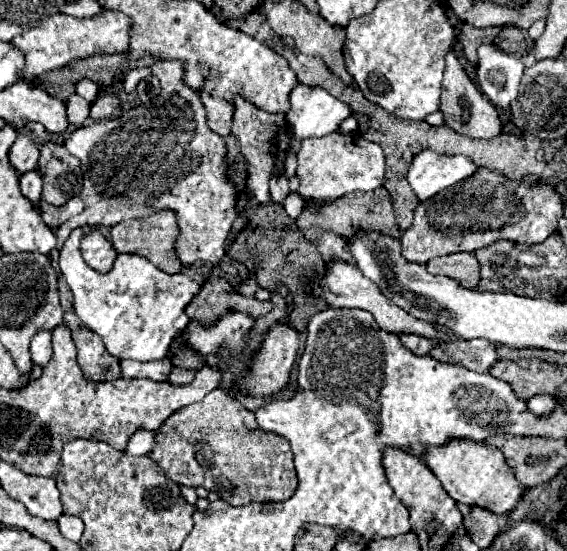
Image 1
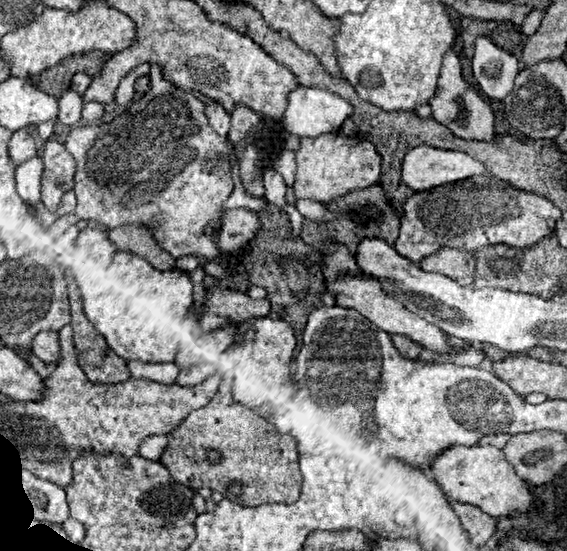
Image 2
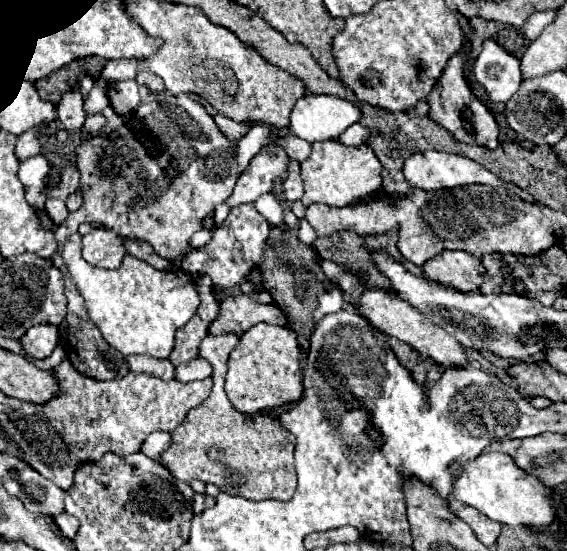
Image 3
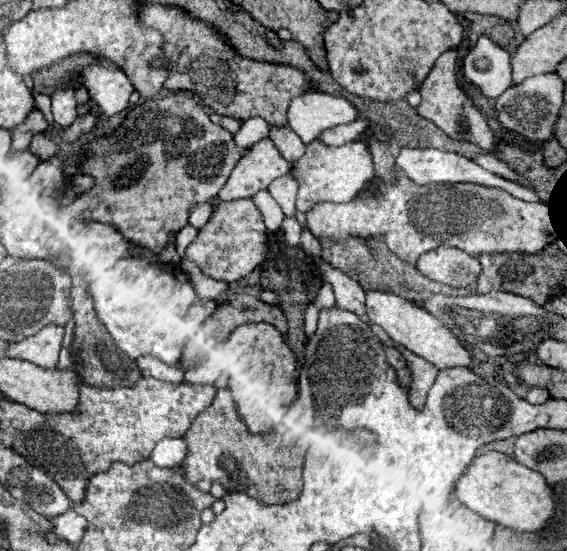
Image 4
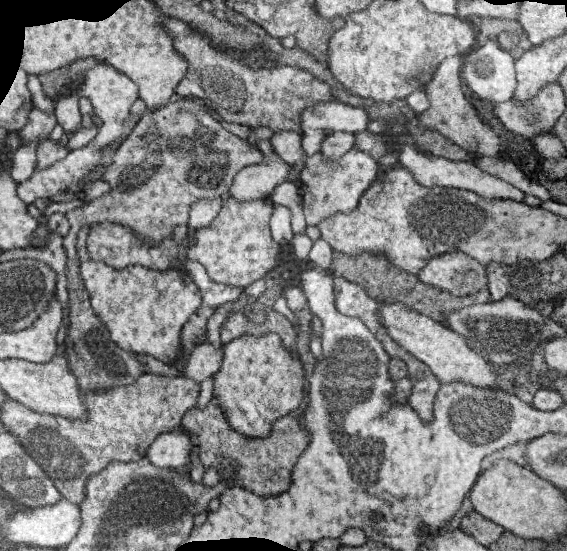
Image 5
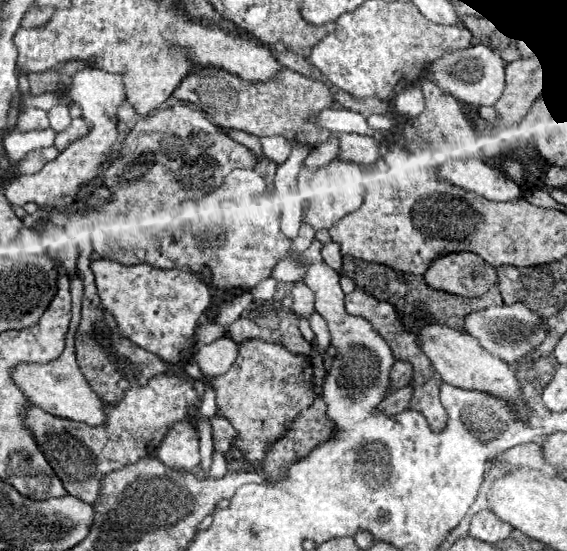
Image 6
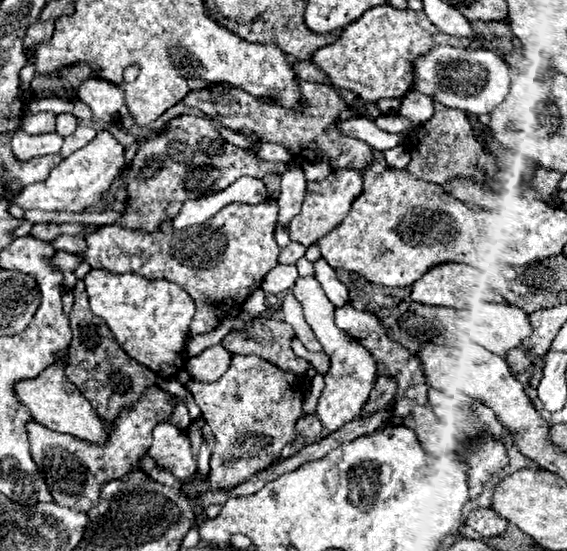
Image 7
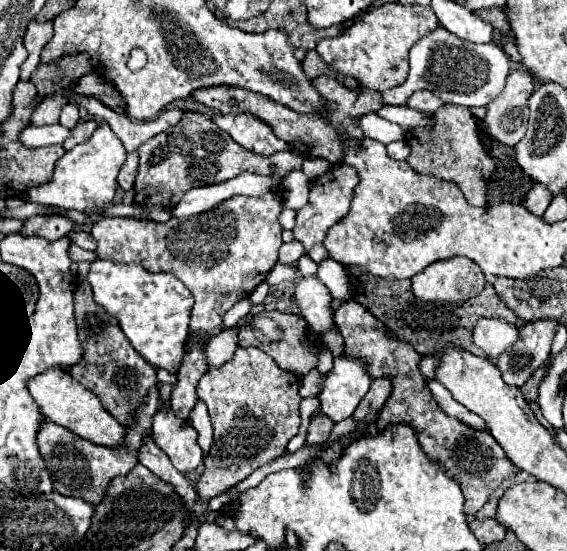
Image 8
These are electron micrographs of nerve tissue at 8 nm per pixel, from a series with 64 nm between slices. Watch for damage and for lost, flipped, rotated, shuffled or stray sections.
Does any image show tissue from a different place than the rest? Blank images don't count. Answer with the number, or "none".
none

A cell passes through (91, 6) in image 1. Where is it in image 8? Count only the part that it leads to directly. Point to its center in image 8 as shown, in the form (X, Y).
(39, 33)

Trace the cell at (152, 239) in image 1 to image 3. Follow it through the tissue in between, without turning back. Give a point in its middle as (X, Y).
(139, 250)

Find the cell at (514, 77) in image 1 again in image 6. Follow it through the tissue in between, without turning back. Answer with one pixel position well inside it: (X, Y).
(476, 76)

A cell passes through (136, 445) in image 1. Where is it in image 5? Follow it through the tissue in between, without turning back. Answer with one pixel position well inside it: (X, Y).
(172, 450)

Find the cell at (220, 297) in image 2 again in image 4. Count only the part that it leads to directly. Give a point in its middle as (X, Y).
(227, 317)

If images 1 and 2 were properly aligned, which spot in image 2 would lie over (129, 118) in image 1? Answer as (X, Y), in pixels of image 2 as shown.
(124, 115)

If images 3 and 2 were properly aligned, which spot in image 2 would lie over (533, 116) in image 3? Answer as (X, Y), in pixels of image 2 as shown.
(528, 113)

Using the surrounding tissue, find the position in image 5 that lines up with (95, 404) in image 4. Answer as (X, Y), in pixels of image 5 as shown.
(89, 399)

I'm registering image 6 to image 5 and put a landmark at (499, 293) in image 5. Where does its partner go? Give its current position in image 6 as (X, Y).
(507, 291)

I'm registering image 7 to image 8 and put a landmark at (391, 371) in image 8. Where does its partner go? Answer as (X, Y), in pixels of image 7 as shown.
(389, 379)

